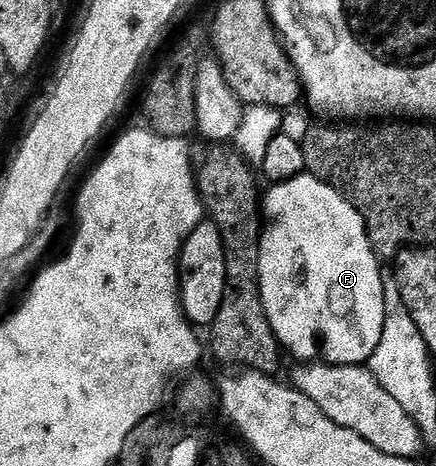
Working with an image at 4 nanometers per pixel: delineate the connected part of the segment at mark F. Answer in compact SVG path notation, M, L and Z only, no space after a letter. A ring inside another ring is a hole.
M310 173L276 182L271 188L267 195L271 224L259 239L257 290L278 346L299 359L307 359L303 361L322 361L337 367L366 364L373 349L377 349L377 341L381 341L387 314L383 296L385 275L379 272L380 260L371 246L359 208L343 192Z

